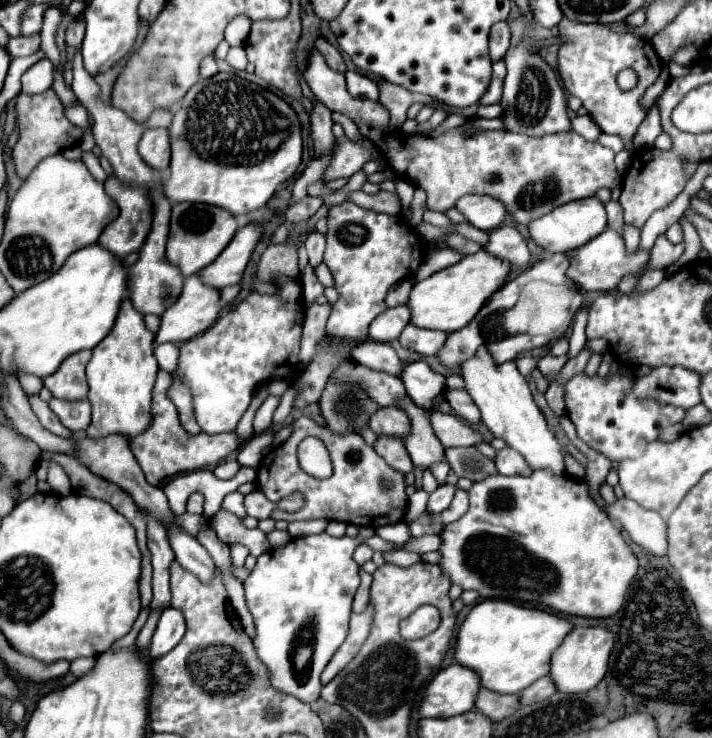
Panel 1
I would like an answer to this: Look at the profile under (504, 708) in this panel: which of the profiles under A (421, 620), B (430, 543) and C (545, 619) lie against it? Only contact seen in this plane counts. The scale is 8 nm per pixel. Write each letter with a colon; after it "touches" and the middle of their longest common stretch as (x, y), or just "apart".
A: apart
B: apart
C: touches (498, 693)

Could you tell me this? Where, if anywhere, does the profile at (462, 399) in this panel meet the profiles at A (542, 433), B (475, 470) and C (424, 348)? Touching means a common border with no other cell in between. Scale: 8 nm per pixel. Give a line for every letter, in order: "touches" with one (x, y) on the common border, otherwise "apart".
A: touches (474, 403)
B: apart
C: apart

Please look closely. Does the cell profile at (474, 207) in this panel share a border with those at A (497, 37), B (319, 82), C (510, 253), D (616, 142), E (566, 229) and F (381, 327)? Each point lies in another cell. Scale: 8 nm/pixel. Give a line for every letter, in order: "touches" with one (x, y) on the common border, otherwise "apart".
A: apart
B: touches (486, 194)
C: touches (496, 227)
D: apart
E: apart
F: apart

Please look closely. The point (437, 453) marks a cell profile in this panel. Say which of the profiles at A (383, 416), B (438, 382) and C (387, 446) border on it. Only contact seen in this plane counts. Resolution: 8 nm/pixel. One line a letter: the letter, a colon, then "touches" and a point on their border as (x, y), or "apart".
A: touches (409, 421)
B: touches (418, 405)
C: touches (408, 454)

